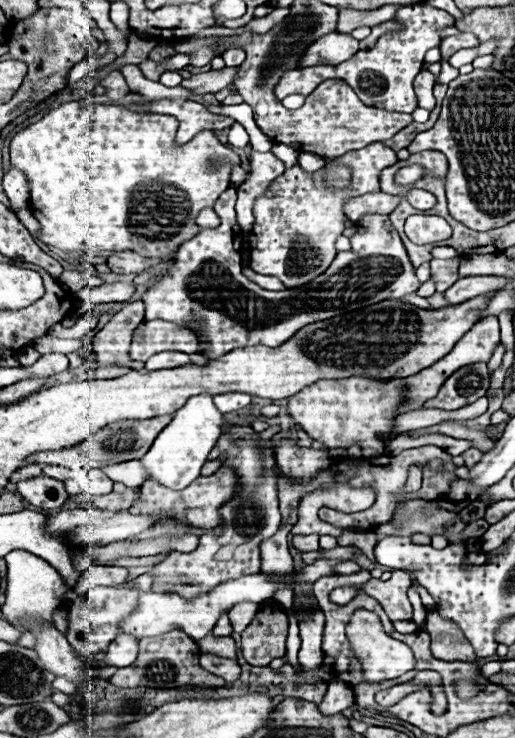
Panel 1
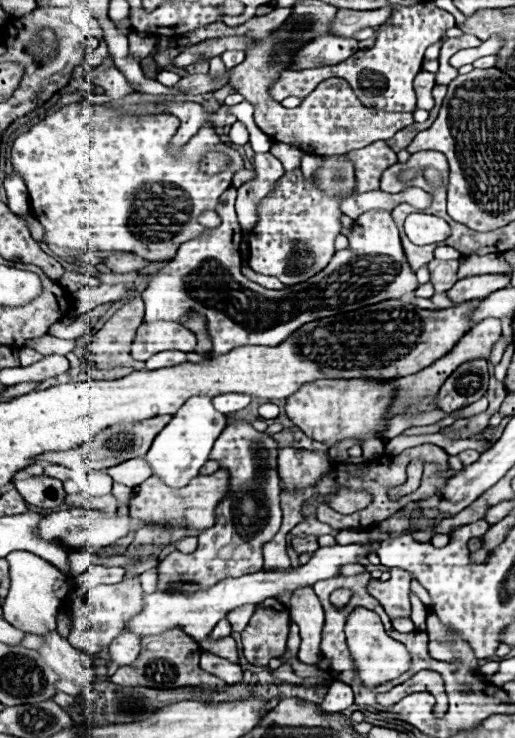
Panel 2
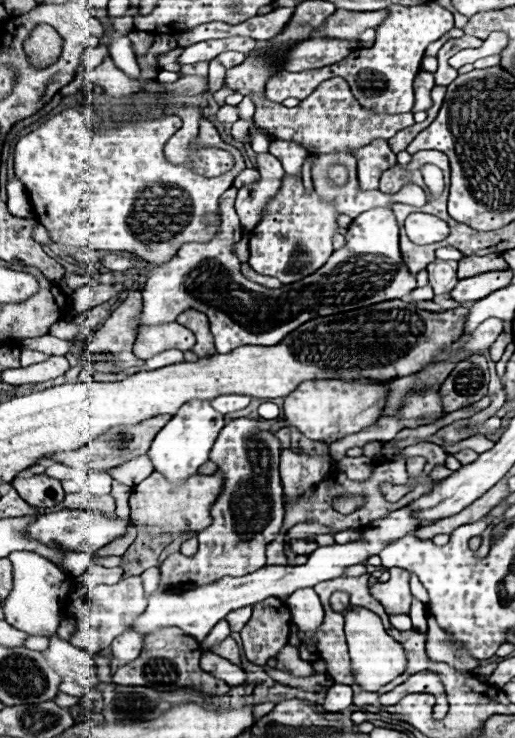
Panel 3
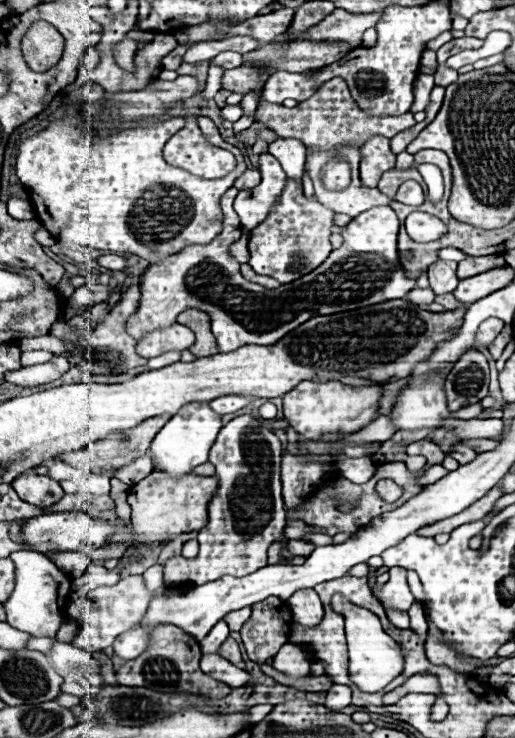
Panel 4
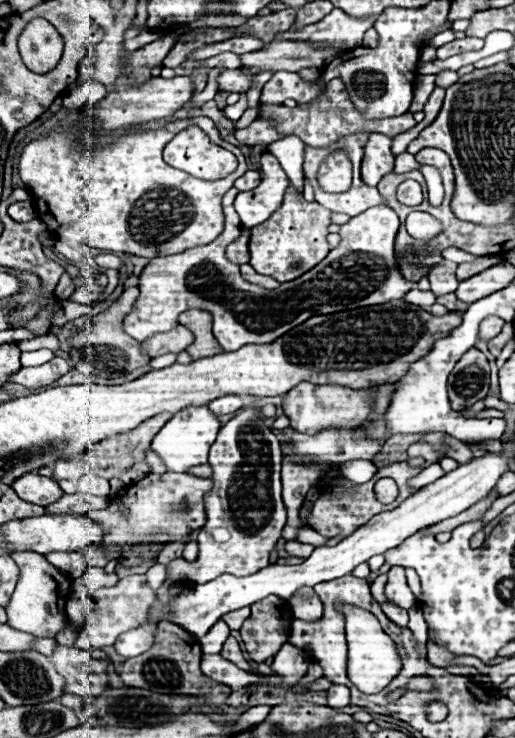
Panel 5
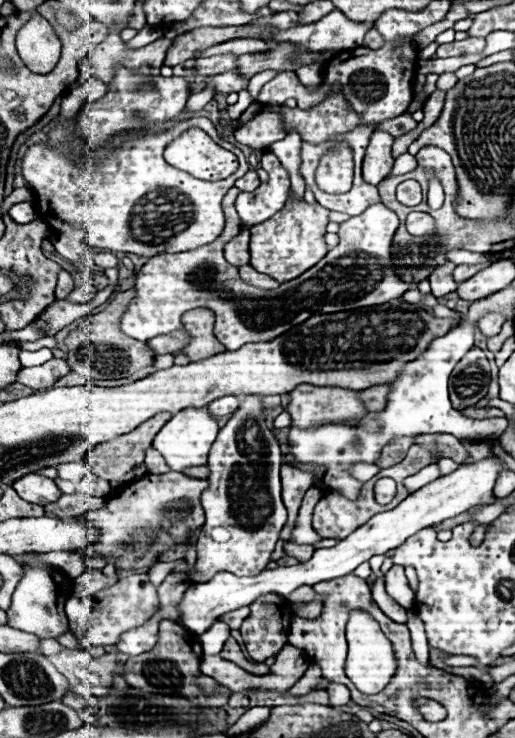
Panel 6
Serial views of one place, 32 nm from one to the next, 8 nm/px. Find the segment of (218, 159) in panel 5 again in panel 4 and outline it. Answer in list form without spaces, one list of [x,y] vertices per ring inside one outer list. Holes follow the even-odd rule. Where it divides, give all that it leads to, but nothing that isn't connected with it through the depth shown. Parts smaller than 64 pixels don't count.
[[[186,114],[186,126],[174,134],[164,146],[164,158],[172,166],[190,170],[200,178],[222,178],[236,166],[234,155],[222,148],[208,144],[196,124],[196,116]]]

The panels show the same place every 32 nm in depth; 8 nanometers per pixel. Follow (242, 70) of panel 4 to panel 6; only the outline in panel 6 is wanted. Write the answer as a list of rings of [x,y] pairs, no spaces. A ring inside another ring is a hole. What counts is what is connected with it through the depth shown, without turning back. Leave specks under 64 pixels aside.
[[[226,72],[216,78],[206,78],[204,88],[208,88],[208,86],[214,88],[214,94],[230,94],[230,92],[238,92],[238,90],[246,88],[248,80],[244,80],[236,72]]]

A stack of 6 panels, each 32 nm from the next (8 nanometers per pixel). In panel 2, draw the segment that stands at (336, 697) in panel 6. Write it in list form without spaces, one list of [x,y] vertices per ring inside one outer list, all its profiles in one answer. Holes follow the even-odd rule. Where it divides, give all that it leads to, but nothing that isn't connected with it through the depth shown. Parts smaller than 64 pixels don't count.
[[[332,682],[328,688],[328,694],[320,706],[326,714],[336,714],[336,712],[346,710],[352,704],[354,704],[352,688],[348,684],[342,684],[342,682]]]

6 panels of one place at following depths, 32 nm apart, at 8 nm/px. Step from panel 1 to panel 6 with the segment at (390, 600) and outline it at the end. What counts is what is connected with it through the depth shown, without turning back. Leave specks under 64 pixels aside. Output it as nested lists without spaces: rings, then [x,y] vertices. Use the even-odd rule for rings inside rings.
[[[392,566],[390,568],[390,580],[386,580],[386,592],[406,610],[410,610],[414,606],[414,592],[410,588],[408,578],[404,576],[402,566]]]

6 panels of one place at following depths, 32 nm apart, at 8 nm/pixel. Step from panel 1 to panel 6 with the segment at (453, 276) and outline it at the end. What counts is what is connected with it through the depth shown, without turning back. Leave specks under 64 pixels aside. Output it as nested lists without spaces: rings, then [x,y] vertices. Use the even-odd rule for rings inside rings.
[[[446,262],[444,266],[436,268],[434,274],[428,278],[431,293],[434,294],[436,298],[457,290],[457,284],[454,282],[454,278],[452,278],[454,268],[456,268],[456,264]]]

